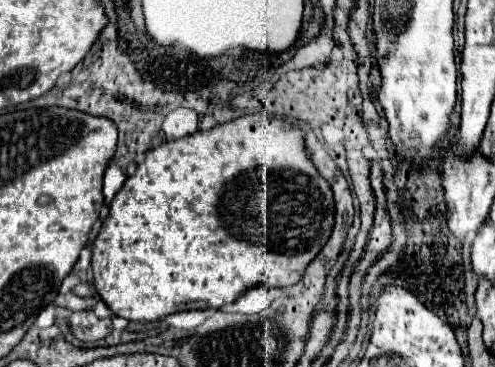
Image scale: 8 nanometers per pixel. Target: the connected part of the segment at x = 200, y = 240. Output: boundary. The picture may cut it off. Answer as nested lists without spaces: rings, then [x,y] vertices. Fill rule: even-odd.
[[[264,113],[244,115],[240,119],[216,125],[210,131],[196,131],[194,135],[188,135],[184,139],[168,141],[146,153],[144,163],[140,163],[136,173],[128,177],[128,181],[124,183],[124,189],[116,193],[114,201],[110,203],[108,219],[102,223],[102,229],[98,237],[94,239],[94,245],[92,245],[94,285],[98,289],[98,295],[114,311],[114,315],[120,315],[128,321],[160,321],[166,315],[172,315],[178,311],[210,309],[210,307],[220,309],[224,305],[234,303],[246,289],[256,287],[256,285],[264,285],[268,289],[296,285],[304,277],[306,267],[314,261],[314,257],[326,245],[334,229],[334,219],[336,219],[336,207],[334,207],[332,187],[314,167],[304,145],[302,127],[286,119],[266,117]],[[246,229],[254,229],[254,235],[248,241],[246,241]]]

